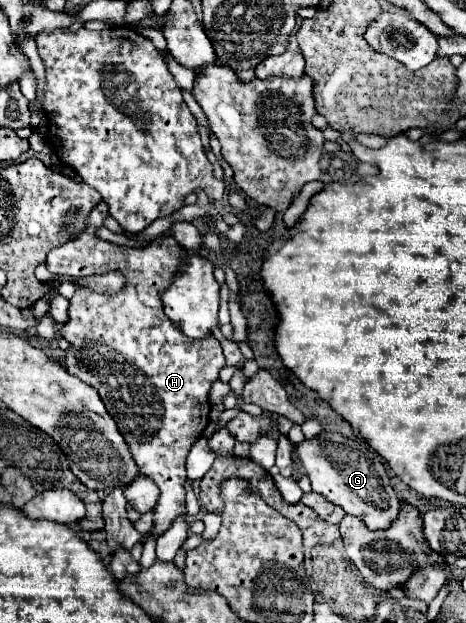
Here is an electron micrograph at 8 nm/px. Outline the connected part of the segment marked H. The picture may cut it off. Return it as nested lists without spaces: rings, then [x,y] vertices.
[[[99,202],[95,210],[89,214],[85,230],[77,234],[77,238],[49,252],[47,270],[73,276],[75,280],[81,280],[93,274],[113,272],[113,270],[119,270],[125,276],[125,286],[119,294],[97,294],[89,288],[79,286],[69,300],[69,320],[61,326],[59,336],[65,338],[71,346],[69,350],[65,350],[65,368],[73,376],[77,376],[81,382],[87,382],[99,392],[109,414],[117,422],[119,432],[125,436],[125,442],[129,444],[141,474],[149,476],[161,490],[159,504],[153,512],[153,530],[141,536],[141,544],[143,544],[145,538],[159,538],[165,530],[171,528],[171,524],[179,516],[187,516],[185,460],[193,442],[203,434],[205,426],[209,424],[209,412],[211,412],[209,390],[213,382],[219,378],[219,370],[225,366],[225,356],[223,356],[221,342],[217,342],[215,337],[208,337],[208,340],[187,338],[185,334],[179,332],[179,328],[169,318],[165,318],[161,290],[165,290],[165,286],[173,282],[177,264],[183,258],[181,256],[183,248],[175,242],[175,238],[163,236],[139,250],[117,246],[105,240],[99,240],[95,236],[95,230],[103,226],[107,216],[109,216],[109,210],[105,202]]]

